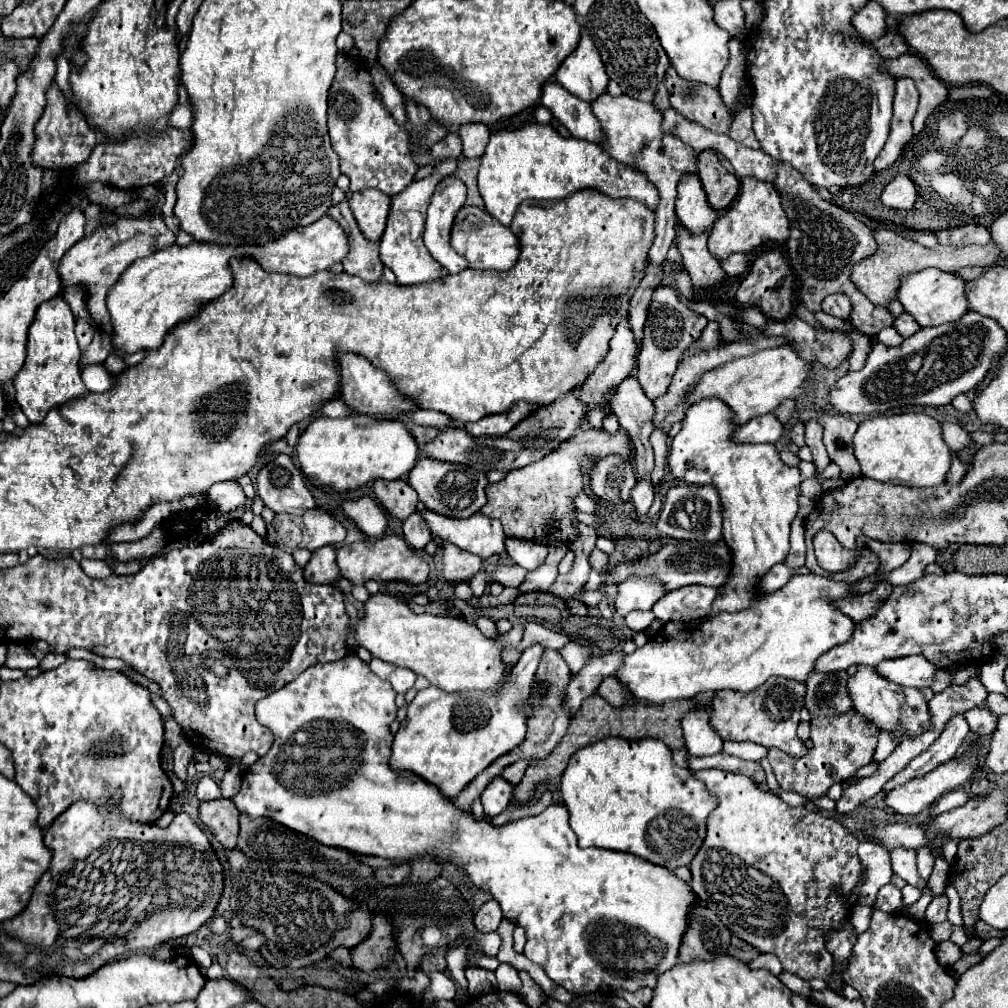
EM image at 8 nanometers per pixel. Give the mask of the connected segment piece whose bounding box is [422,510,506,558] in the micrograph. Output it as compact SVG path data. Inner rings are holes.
M424 510L422 516L434 536L450 540L462 550L474 552L482 558L500 556L506 552L506 536L499 520L488 518L484 514L476 514L466 519L446 518L430 510Z

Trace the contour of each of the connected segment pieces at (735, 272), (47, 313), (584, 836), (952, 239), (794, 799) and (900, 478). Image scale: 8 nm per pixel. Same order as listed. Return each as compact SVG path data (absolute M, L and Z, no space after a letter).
M732 254L732 256L724 258L724 260L720 260L720 264L722 264L724 272L734 278L734 276L742 276L746 272L748 260L746 260L744 254Z
M62 296L46 300L40 304L34 322L28 330L26 360L22 370L14 376L16 402L22 406L24 414L32 424L42 422L44 416L58 404L86 394L80 380L80 348L74 336L74 314Z
M600 740L596 744L590 744L586 748L580 748L580 752L576 752L576 756L572 756L572 760L568 762L564 774L562 774L562 798L564 804L570 812L570 826L574 830L574 834L578 836L578 844L580 846L596 846L596 848L606 848L606 850L620 850L620 852L630 852L636 854L652 864L660 864L660 866L668 866L668 868L676 868L676 866L688 866L690 860L694 858L694 854L698 852L704 834L706 834L706 816L712 812L712 808L716 808L716 798L712 794L708 794L706 786L692 778L690 772L686 768L678 768L676 762L672 760L672 752L666 744L660 744L660 740L638 740L632 744L628 744L628 740Z
M968 224L968 226L960 226L960 228L946 228L936 232L940 244L948 244L948 246L968 246L968 244L992 244L992 234L988 228L984 226L976 226L976 224Z
M780 790L778 796L780 796L786 804L790 804L790 806L803 806L809 801L807 798L804 798L804 796L796 794L796 792L784 792L784 790Z
M920 412L864 420L854 434L854 452L862 466L862 476L914 488L944 484L954 456L942 438L940 422Z

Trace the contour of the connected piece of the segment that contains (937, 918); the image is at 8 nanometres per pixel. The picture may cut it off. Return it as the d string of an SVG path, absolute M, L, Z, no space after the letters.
M936 896L936 898L930 902L928 910L926 910L926 920L928 920L930 924L934 924L934 922L944 922L944 920L946 920L946 912L948 912L948 898L946 898L946 896Z

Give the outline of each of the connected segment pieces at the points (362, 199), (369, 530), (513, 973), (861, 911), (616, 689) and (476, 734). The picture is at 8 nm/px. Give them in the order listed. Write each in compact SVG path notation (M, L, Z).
M360 190L360 192L352 192L350 198L350 208L352 214L358 222L360 232L372 240L378 242L384 228L386 228L386 216L390 210L390 198L380 192L380 190Z
M362 496L358 500L342 500L340 506L344 514L352 518L368 538L380 538L386 534L390 516L370 496Z
M500 964L496 970L496 980L500 990L520 990L520 978L518 978L518 970L512 964Z
M856 904L853 907L850 922L855 933L865 932L869 928L872 909L871 906L864 906L861 904Z
M606 676L606 678L600 682L598 694L600 694L602 698L606 698L612 706L622 706L622 704L624 704L624 688L622 688L622 684L616 680L616 676Z
M518 682L506 690L498 692L454 692L448 694L436 686L420 690L414 700L408 704L408 716L400 722L400 728L392 744L392 768L410 770L424 778L426 782L440 788L448 798L456 798L458 792L474 780L484 768L488 768L498 756L516 748L526 736L526 716L516 712L516 704L526 696L526 682Z

